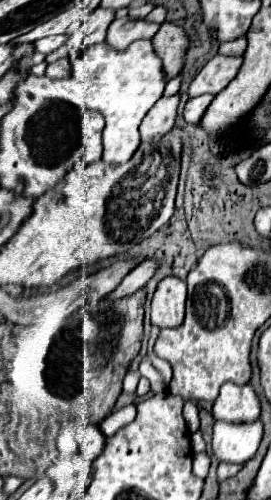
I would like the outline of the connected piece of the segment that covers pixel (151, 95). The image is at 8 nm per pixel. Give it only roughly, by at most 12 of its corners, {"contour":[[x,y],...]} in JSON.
{"contour":[[148,39],[88,49],[86,107],[108,163],[126,163],[168,83]]}

